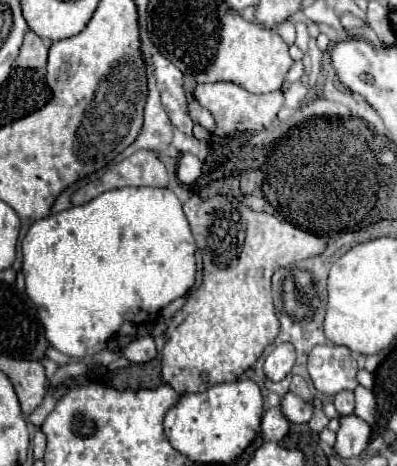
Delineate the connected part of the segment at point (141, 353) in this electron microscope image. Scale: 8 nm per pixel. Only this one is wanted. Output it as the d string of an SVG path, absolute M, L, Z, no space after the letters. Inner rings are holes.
M152 337L134 339L128 347L120 349L120 351L132 363L146 363L146 361L152 361L156 357L156 347L154 347L154 339Z

